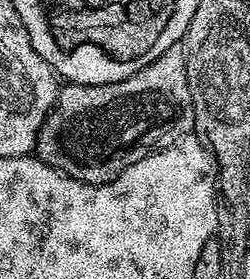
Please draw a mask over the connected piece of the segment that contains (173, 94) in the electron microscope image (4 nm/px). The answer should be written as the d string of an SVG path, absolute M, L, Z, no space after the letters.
M183 42L130 77L102 85L65 82L36 138L35 154L83 183L109 183L151 151L178 141L195 128Z

